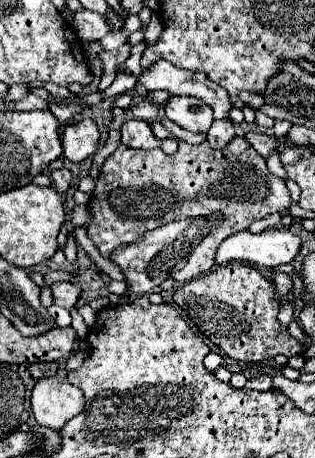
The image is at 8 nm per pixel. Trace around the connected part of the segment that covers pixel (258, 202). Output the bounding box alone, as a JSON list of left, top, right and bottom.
[88,137,292,283]

